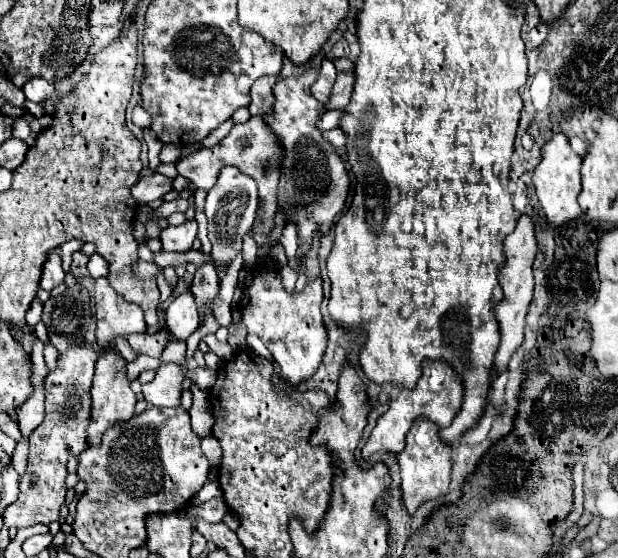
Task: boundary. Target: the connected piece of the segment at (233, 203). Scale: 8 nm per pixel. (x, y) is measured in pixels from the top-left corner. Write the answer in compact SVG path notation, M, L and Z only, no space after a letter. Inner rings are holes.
M230 166L222 168L222 172L218 174L218 182L208 192L204 206L208 218L208 238L212 242L212 260L216 262L218 274L222 274L236 256L236 252L242 250L242 236L248 234L248 230L252 228L256 208L258 208L258 190L254 180L244 172L238 172L238 168Z

